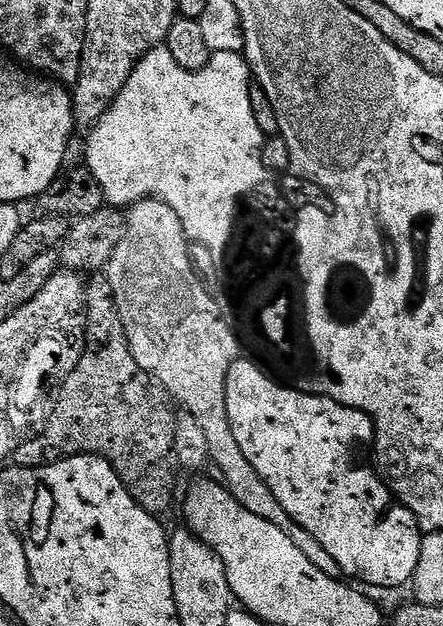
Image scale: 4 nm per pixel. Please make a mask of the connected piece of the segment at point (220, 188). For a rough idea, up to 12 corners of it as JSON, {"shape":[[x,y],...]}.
{"shape":[[241,53],[144,55],[91,128],[105,200],[224,248],[266,175]]}

